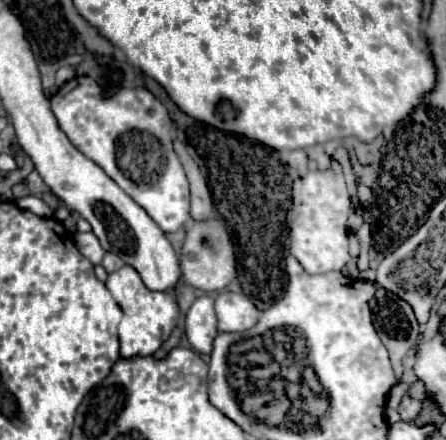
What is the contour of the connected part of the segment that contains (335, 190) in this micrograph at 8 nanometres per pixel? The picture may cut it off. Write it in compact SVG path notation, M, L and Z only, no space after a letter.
M330 158L328 170L314 170L294 180L292 202L294 222L289 232L289 253L294 254L310 274L324 274L332 270L340 272L350 260L350 242L346 228L346 220L350 216L350 192L344 180L342 164Z

